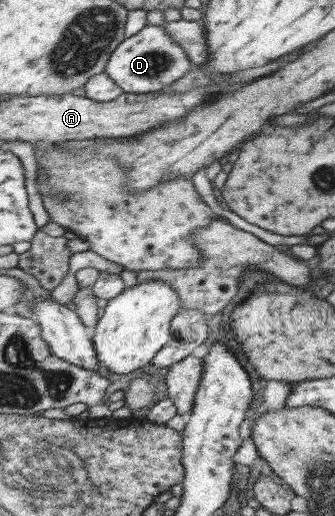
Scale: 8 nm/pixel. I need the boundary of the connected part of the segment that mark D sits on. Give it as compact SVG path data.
M146 25L116 49L106 65L106 72L127 93L161 92L174 81L185 77L195 65L163 25Z

